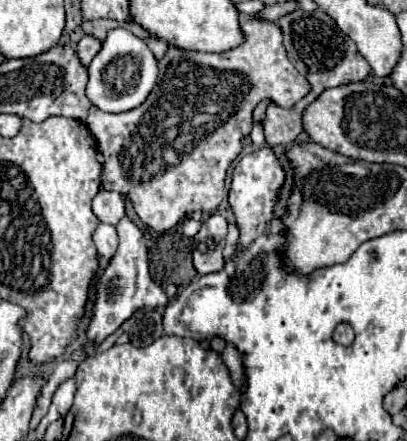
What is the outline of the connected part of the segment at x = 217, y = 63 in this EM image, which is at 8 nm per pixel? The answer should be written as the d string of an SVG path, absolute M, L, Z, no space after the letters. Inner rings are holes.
M251 17L243 25L247 35L245 43L225 53L199 53L169 47L165 57L159 59L159 79L149 97L127 113L103 113L97 107L89 109L85 125L97 139L97 147L105 157L103 189L127 195L139 219L163 233L175 227L183 217L193 213L215 213L225 199L225 177L231 163L243 151L243 139L253 129L253 109L259 101L271 99L279 107L291 109L299 99L309 93L309 81L291 65L283 47L283 31L277 23ZM195 65L209 67L219 73L195 73Z

